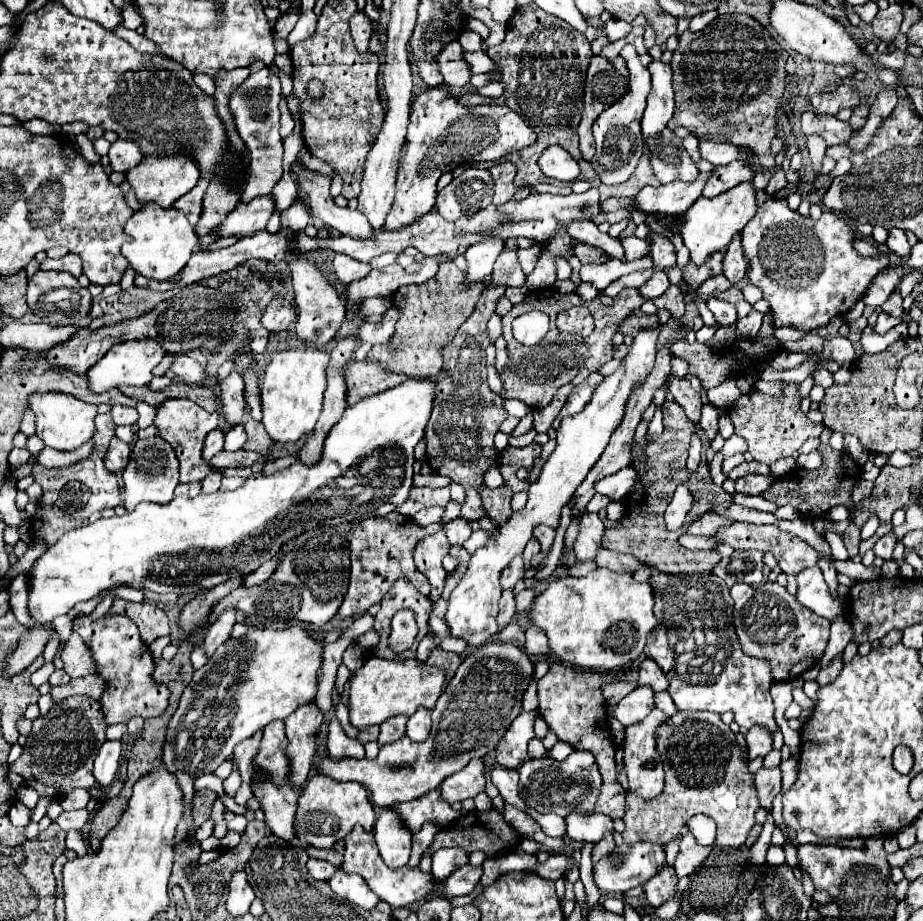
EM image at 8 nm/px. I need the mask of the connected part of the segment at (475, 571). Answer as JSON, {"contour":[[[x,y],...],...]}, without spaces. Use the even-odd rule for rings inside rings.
{"contour":[[[658,329],[640,331],[628,349],[628,355],[624,357],[622,367],[616,373],[604,377],[604,381],[596,387],[592,401],[584,407],[584,411],[562,419],[558,437],[556,437],[558,445],[554,453],[548,457],[548,461],[544,463],[540,479],[530,485],[526,507],[522,511],[512,513],[512,519],[504,527],[496,529],[492,539],[472,554],[472,559],[468,561],[466,575],[460,579],[458,587],[452,591],[448,599],[446,623],[450,625],[450,631],[454,637],[462,637],[472,647],[478,647],[498,633],[500,627],[496,623],[496,615],[498,615],[498,599],[502,593],[502,587],[500,587],[502,569],[518,553],[524,551],[528,539],[532,537],[532,529],[538,523],[544,523],[552,529],[558,527],[562,507],[568,503],[576,487],[584,481],[586,473],[594,467],[594,463],[606,449],[610,435],[620,425],[622,415],[624,415],[624,405],[632,393],[632,387],[650,373],[654,365],[654,355],[656,355],[656,337],[658,337]]]}

